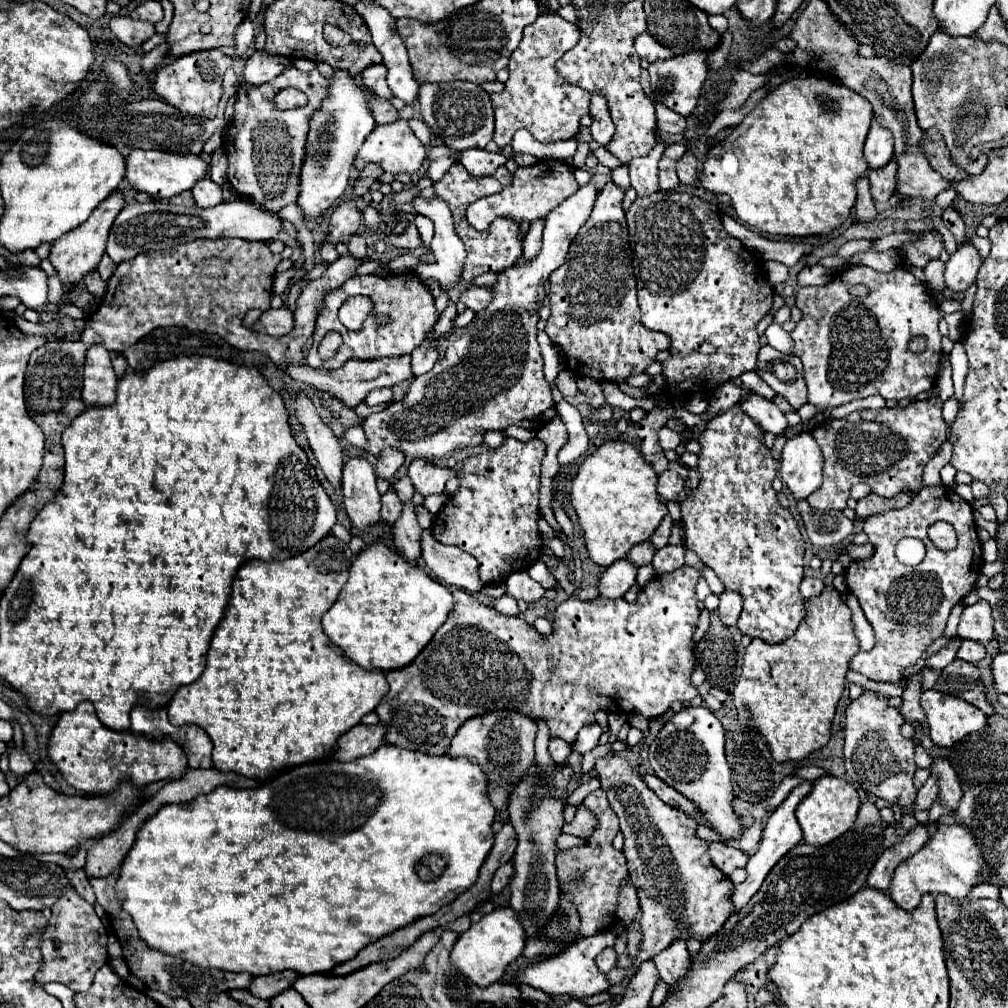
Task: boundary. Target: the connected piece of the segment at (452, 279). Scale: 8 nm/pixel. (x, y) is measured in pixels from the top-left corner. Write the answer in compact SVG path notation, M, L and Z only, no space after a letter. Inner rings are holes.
M416 197L414 199L414 211L420 213L420 215L430 217L434 221L434 239L432 239L430 249L432 249L432 253L436 257L436 263L432 263L432 265L418 265L418 277L422 277L422 281L436 279L440 283L440 287L444 287L446 291L456 289L456 285L462 279L462 269L464 269L464 261L466 261L466 249L464 249L460 237L454 233L452 213L450 213L448 205L442 199L438 199L438 197L434 197L430 201Z

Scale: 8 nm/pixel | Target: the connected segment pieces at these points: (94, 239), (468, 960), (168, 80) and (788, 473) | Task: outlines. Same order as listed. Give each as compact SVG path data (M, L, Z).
M116 191L106 201L102 201L102 205L98 205L98 209L94 209L94 213L86 219L86 225L78 225L78 229L64 233L58 241L52 243L50 261L56 267L64 285L68 285L72 289L72 285L76 285L86 273L90 273L98 267L98 263L104 255L104 249L106 249L106 239L108 239L108 231L112 227L112 221L122 211L122 207L124 207L124 195Z
M500 907L484 915L478 923L472 923L472 927L458 937L450 953L450 961L458 967L458 971L464 977L472 979L480 987L488 987L490 983L500 981L504 975L504 969L522 955L524 941L526 941L526 935L514 911L508 907Z
M220 49L210 51L194 51L182 57L172 59L168 65L156 71L154 91L168 101L170 105L178 107L180 111L198 115L198 117L214 117L218 109L218 101L222 97L222 77L226 69L232 65L232 59L224 55Z
M796 433L786 441L782 449L780 473L782 481L798 499L806 499L812 491L820 487L822 451L812 433Z

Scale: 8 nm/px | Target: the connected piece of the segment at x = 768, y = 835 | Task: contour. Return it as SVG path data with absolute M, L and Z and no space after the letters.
M810 781L798 785L798 787L782 801L782 805L770 815L770 819L768 819L768 823L766 823L766 827L764 827L760 845L758 845L760 849L758 849L754 855L750 855L750 859L748 859L748 863L746 863L746 875L748 875L748 877L746 877L744 883L738 883L738 885L734 887L734 893L732 893L732 897L730 897L734 909L742 909L742 907L756 895L756 891L760 889L764 877L766 877L768 871L776 865L776 861L778 861L782 855L786 855L794 845L798 845L798 841L802 841L802 831L800 831L800 825L798 825L798 821L796 821L794 811L796 811L796 805L802 801L802 797L808 795L810 789L812 789L812 783L810 783Z

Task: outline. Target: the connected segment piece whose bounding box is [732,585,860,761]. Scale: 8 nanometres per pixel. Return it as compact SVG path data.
M826 585L818 597L806 599L806 617L796 633L782 643L766 643L762 639L752 639L746 649L742 679L734 689L734 705L738 709L738 721L744 729L758 729L766 737L766 743L776 761L800 761L808 757L812 751L824 747L830 739L830 725L838 705L838 699L844 691L844 677L848 671L848 661L852 655L860 651L858 639L852 629L850 609L834 589L834 585Z

